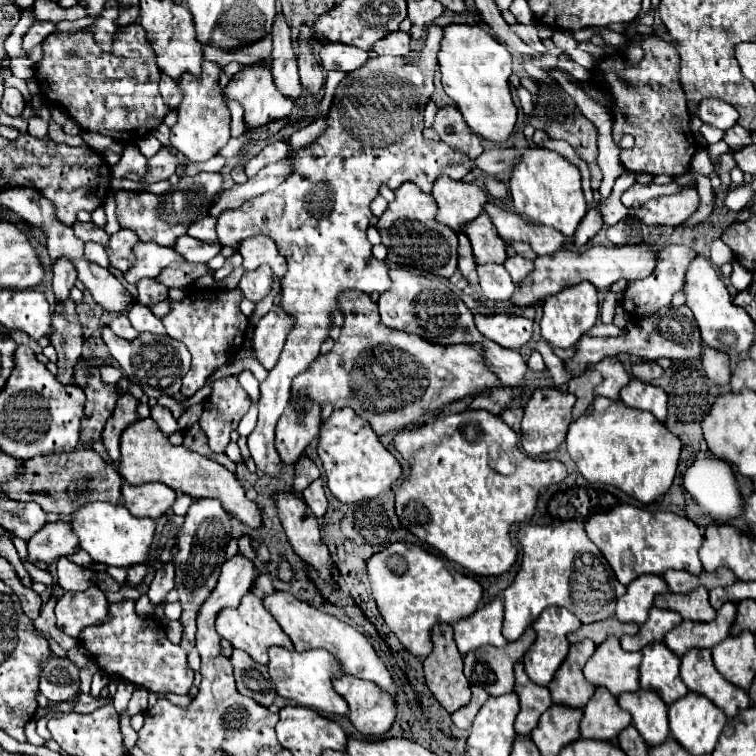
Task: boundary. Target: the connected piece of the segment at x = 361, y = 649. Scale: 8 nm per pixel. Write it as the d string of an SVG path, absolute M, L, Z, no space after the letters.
M273 592L271 596L265 596L263 604L275 616L275 620L279 622L283 632L291 638L297 652L305 652L305 650L311 650L311 648L323 648L323 650L331 652L339 660L345 674L377 684L391 698L397 696L397 690L393 686L393 678L391 678L389 670L385 668L385 664L381 662L381 658L377 656L377 652L373 650L369 640L359 630L355 630L353 626L337 620L335 616L319 612L317 608L309 606L307 602L297 600L295 596L287 594L287 592Z

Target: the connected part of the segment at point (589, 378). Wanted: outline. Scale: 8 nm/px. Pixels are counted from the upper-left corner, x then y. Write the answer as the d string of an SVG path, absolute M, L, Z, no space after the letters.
M585 370L581 376L573 376L569 382L567 382L567 390L571 394L577 396L577 402L573 406L573 418L577 420L587 408L589 404L595 400L595 386L601 384L601 374L597 370Z

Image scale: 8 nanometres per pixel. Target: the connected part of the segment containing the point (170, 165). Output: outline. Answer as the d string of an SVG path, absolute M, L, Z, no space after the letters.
M161 148L153 158L147 160L147 174L141 178L145 184L153 184L153 182L161 182L161 180L167 180L173 172L175 172L175 164L177 164L177 158L167 150L167 148Z

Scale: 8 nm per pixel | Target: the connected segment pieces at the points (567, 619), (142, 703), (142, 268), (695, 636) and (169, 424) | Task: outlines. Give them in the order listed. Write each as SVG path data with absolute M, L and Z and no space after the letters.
M551 606L551 608L545 608L539 618L533 622L533 628L537 632L537 638L533 642L533 646L525 652L523 656L523 664L525 664L525 672L527 676L537 682L539 686L547 686L553 678L553 674L557 672L557 668L561 666L561 662L565 660L567 652L569 652L569 642L567 642L567 634L577 630L577 626L581 626L579 618L575 618L575 614L571 614L569 610L565 608L557 608L557 606Z
M135 688L133 690L133 696L129 700L129 714L139 714L139 712L145 712L147 710L147 690L141 690L141 688Z
M137 242L133 246L135 262L125 272L125 280L129 284L137 284L141 278L157 278L165 266L181 260L181 256L173 248L157 246L153 242Z
M725 602L717 610L715 620L711 620L711 622L683 620L679 626L669 630L669 634L665 634L665 644L677 656L683 656L693 646L711 648L717 642L721 642L725 636L729 636L733 618L735 618L735 604Z
M155 405L151 408L151 418L155 420L159 426L159 430L165 434L165 436L171 436L173 432L179 432L179 426L177 426L177 420L173 418L171 410L169 408L163 408L163 406Z

